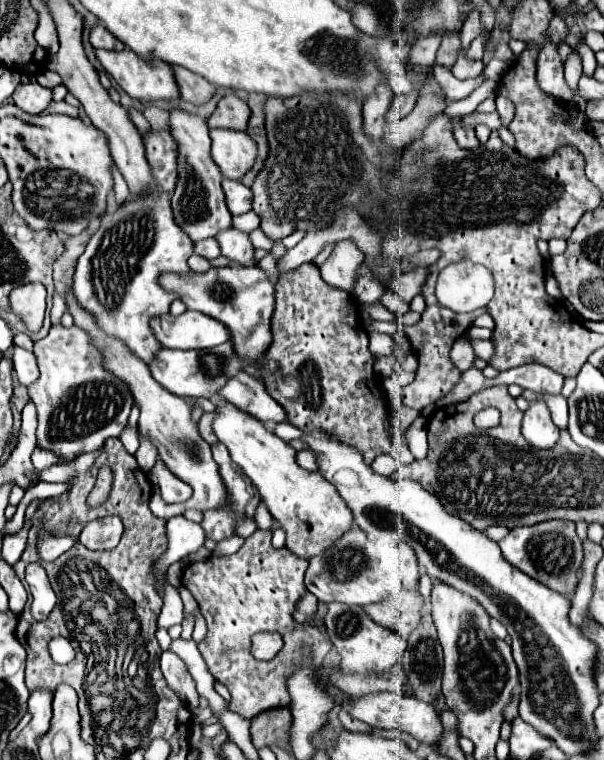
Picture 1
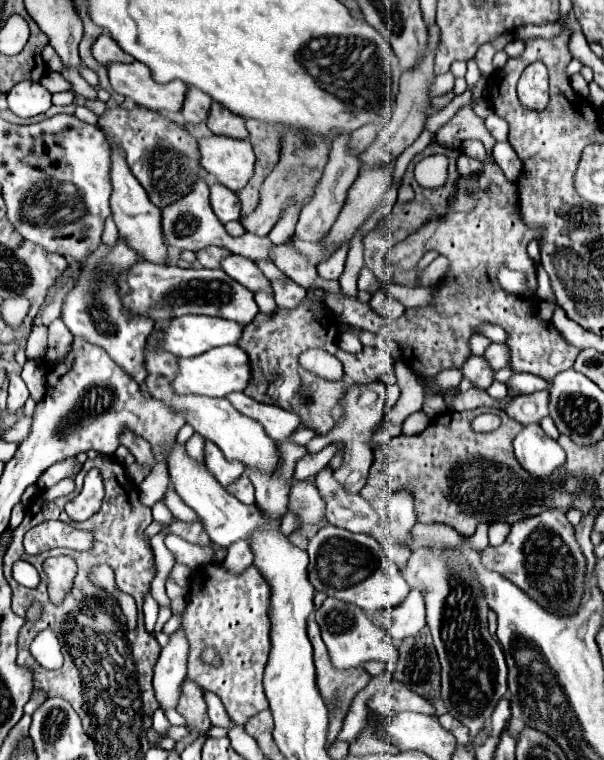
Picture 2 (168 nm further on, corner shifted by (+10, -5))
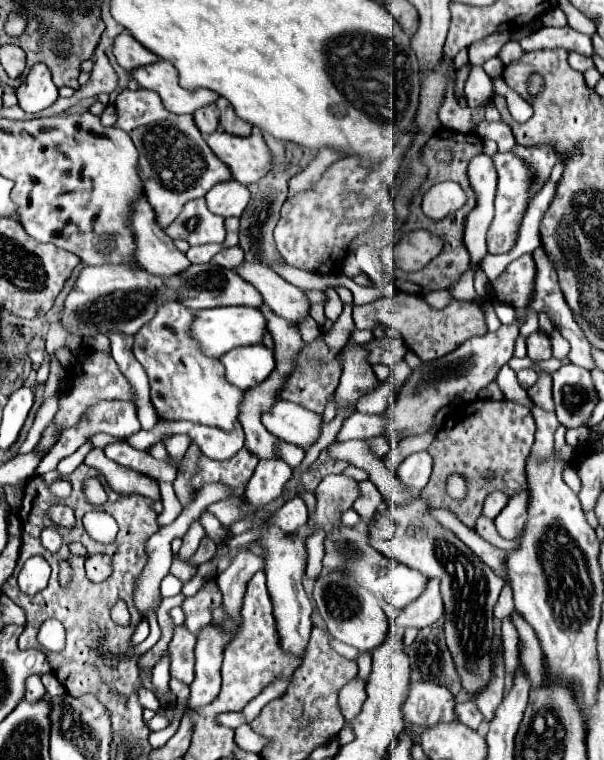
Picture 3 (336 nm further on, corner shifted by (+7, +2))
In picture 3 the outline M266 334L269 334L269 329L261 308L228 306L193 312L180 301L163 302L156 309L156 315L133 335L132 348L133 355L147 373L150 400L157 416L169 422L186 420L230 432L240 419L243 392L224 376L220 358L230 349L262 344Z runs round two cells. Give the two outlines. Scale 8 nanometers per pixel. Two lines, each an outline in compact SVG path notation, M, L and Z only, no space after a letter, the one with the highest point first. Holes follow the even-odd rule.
M180 301L163 302L156 315L133 335L133 355L145 369L150 400L160 419L186 420L230 432L240 419L243 392L224 376L220 358L201 352L192 338L195 312Z
M228 306L196 311L191 334L196 344L200 346L201 352L209 357L221 358L230 349L262 344L264 336L269 334L269 329L267 329L267 319L261 308Z

